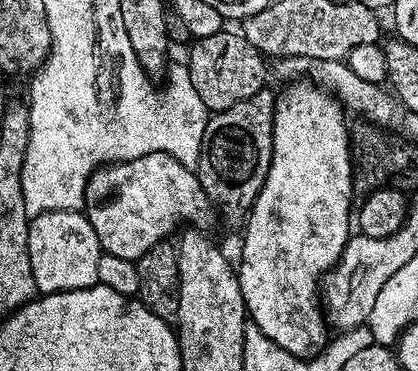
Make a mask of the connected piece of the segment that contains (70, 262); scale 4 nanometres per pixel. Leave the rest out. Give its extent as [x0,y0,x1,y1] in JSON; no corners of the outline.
[28,209,102,294]

